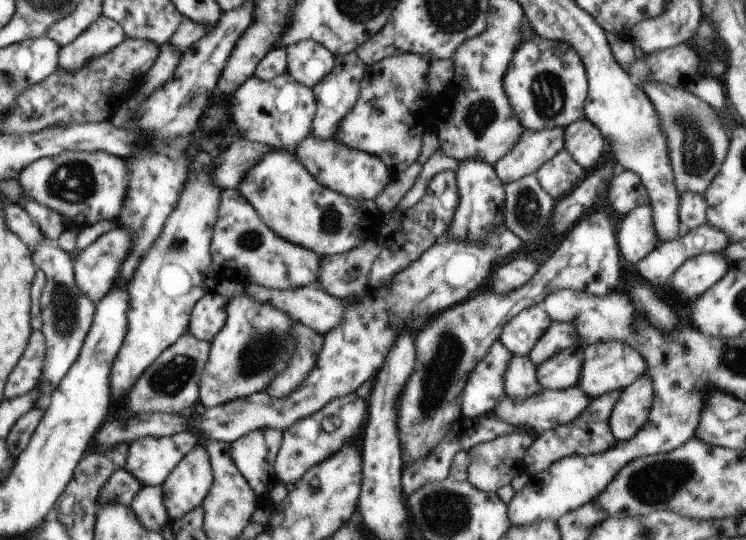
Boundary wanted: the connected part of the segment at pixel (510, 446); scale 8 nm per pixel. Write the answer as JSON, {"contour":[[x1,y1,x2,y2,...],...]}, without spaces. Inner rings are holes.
{"contour":[[520,427,510,434,499,436,485,443,478,443,469,450,470,462,467,468,467,479,477,489,486,492,497,492,498,488,511,484,516,476,524,472,524,456,528,454,526,450,533,446,535,439,538,437,532,436,528,430]]}

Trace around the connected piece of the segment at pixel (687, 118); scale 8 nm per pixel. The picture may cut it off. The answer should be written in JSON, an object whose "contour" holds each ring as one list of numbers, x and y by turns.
{"contour":[[644,82,645,92,650,92,650,100,658,104,661,128,665,129,669,140,669,159,672,161,673,175,676,177,677,191,705,194,706,188,721,170,728,150,728,140,724,140,724,126,716,109,702,102,698,96,685,92,680,86,670,88,660,82]]}

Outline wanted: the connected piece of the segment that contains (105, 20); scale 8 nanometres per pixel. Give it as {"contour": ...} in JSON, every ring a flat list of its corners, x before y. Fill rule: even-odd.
{"contour":[[104,14,76,42,62,47,60,65,68,72,82,72,92,60,110,54,128,38,122,24]]}

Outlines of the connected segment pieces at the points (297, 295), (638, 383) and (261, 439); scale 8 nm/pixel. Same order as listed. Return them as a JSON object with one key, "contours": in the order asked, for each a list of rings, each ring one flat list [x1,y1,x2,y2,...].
{"contours":[[[250,283,246,285,243,293,246,296,254,297,254,300,262,301,262,304,273,304,282,309,282,312,286,310,294,322,302,323,308,326,308,328,313,328,317,333,321,333,324,336,328,332,333,331,334,328,340,327,345,320,344,302,338,300,338,297,330,296,330,293,326,292,318,283,308,284,308,286,296,288,296,290,270,290,270,288]],[[643,374,621,391,621,398,614,404,612,412,613,435,617,442,630,440,648,420,654,389,652,379]],[[260,428,231,442,233,460,253,491,263,499,276,484,280,484,276,471,277,455,281,450,280,440,282,431]]]}

